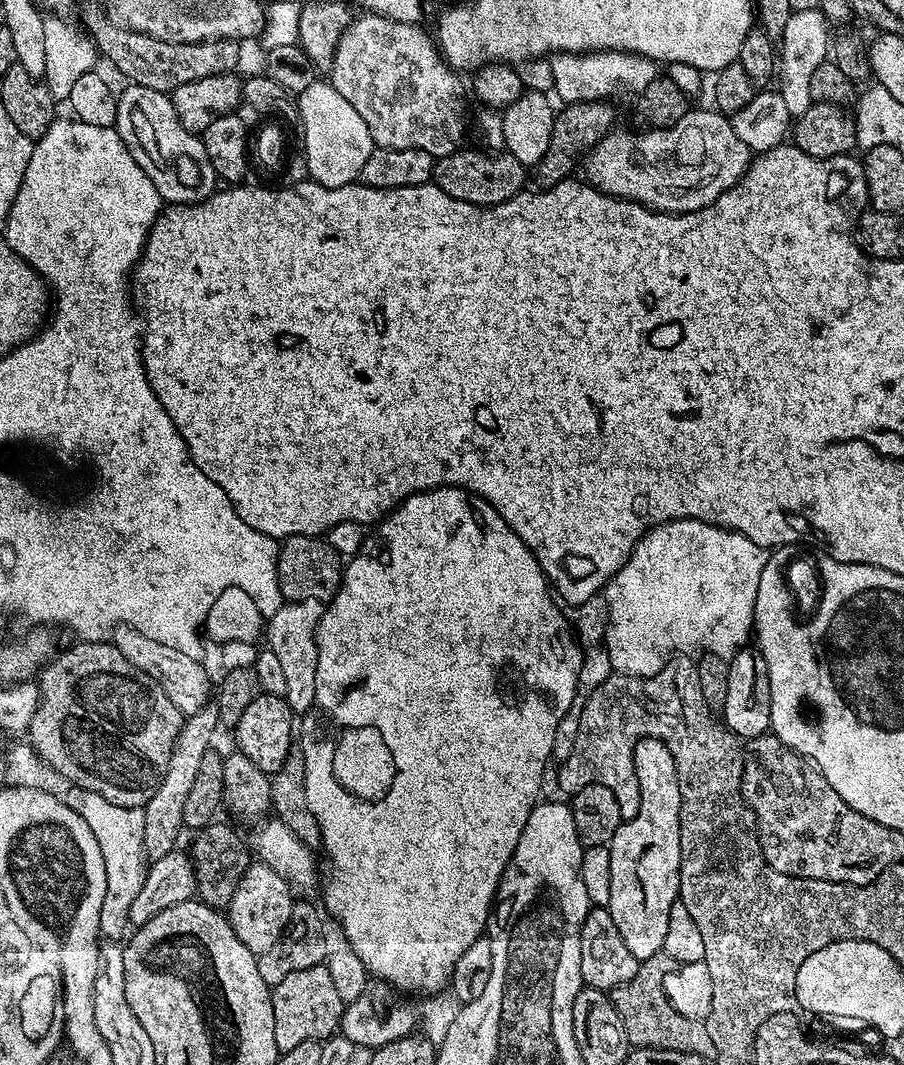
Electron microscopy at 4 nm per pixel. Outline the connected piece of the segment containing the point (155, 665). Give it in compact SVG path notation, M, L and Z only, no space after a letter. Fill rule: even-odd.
M120 630L115 633L114 643L116 648L140 672L145 672L155 678L160 687L183 712L185 717L193 716L202 711L209 703L214 692L214 684L208 681L208 672L203 668L203 663L194 658L186 658L186 654L174 650L170 646L162 646L162 642L154 642L154 638L146 638L146 634L138 634L131 630ZM117 635L117 636L116 636Z

